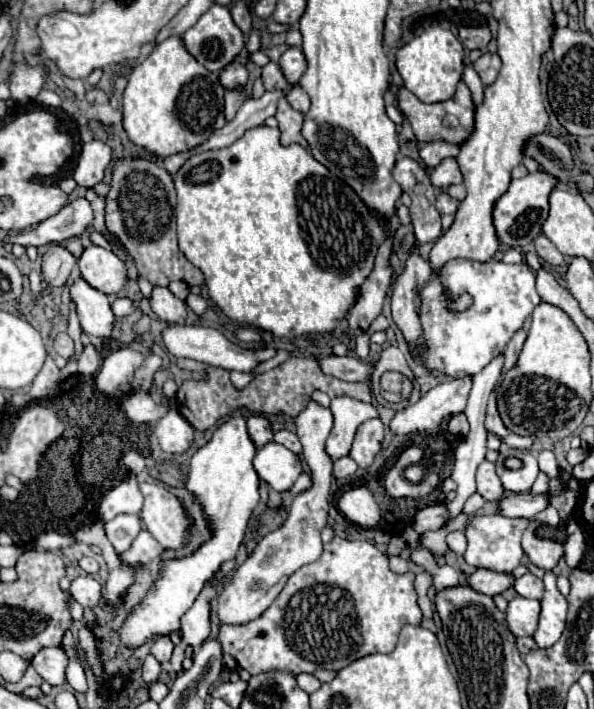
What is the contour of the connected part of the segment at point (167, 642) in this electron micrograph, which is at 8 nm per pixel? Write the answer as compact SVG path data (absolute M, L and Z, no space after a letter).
M160 636L154 644L152 644L152 656L158 660L158 662L166 662L166 660L170 660L170 656L172 656L172 650L174 650L174 644L172 644L172 640L168 638L168 636Z

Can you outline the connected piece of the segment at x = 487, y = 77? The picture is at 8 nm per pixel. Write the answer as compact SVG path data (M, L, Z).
M482 54L476 62L474 62L474 70L478 72L480 80L484 86L490 86L490 82L494 82L494 78L498 76L498 70L500 70L502 62L498 58L498 54Z

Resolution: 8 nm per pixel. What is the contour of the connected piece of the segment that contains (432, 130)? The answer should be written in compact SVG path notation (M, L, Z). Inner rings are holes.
M464 82L458 84L454 98L446 100L446 102L436 102L436 104L424 104L420 102L410 90L406 90L404 86L398 88L398 110L406 116L406 120L410 122L416 138L420 142L432 142L432 140L446 140L446 142L454 142L454 144L462 144L474 130L474 102L470 98L470 90L466 88Z

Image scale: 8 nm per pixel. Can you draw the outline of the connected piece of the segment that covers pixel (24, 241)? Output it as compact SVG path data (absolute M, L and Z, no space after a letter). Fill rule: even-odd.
M78 198L70 204L66 204L56 216L40 222L34 230L24 232L12 232L8 234L2 244L20 244L24 248L28 246L44 246L52 242L64 242L68 238L80 236L84 230L92 224L92 208L86 198Z

